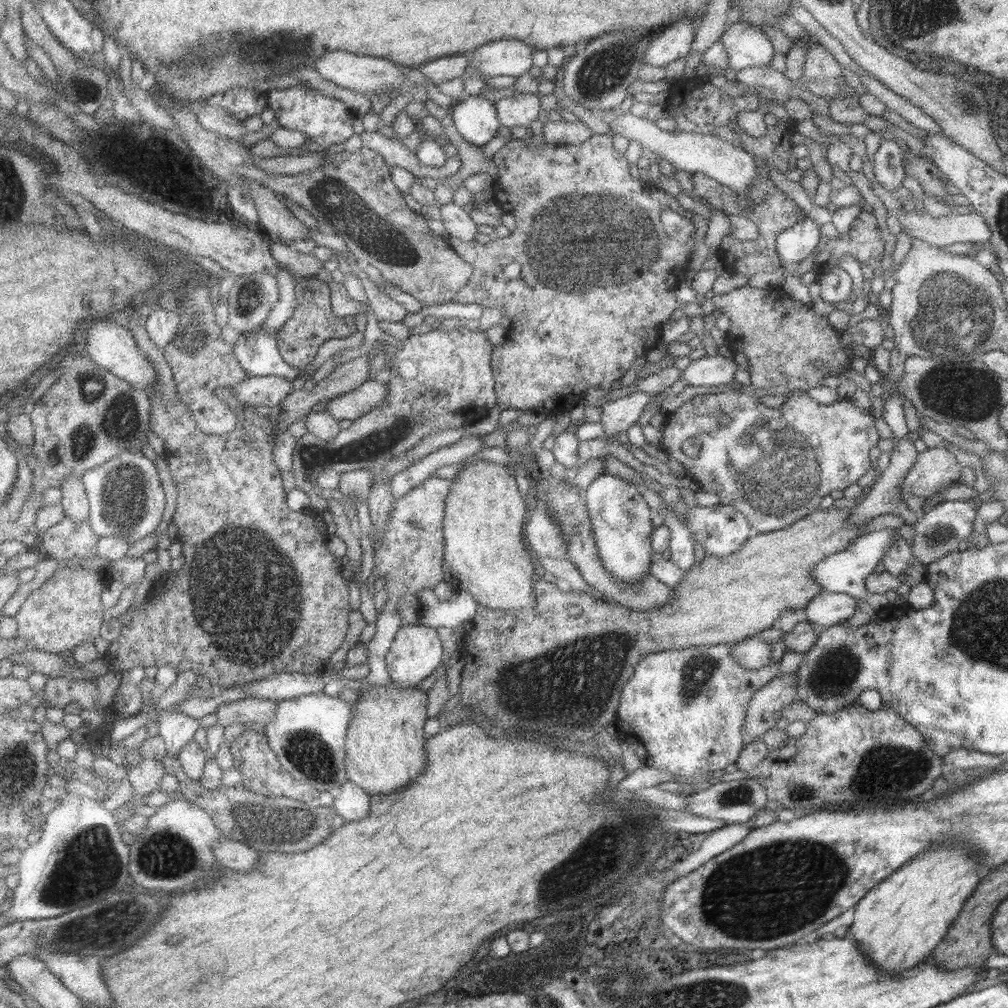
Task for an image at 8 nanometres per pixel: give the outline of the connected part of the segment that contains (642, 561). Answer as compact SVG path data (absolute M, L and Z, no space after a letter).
M608 474L595 477L583 491L586 507L596 540L600 563L611 573L613 578L625 584L637 584L648 572L652 559L650 545L654 526L649 518L649 507L632 483L624 477Z

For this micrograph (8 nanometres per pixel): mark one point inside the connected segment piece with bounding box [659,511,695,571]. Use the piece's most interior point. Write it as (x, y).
(681, 544)

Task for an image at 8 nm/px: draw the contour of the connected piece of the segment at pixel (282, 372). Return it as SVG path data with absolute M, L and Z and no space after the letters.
M255 329L239 337L234 354L250 376L283 376L289 382L301 376L301 369L288 364L279 350L277 333Z

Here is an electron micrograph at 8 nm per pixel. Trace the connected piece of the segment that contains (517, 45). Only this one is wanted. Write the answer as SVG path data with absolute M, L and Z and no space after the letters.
M496 40L471 53L471 66L487 76L523 76L533 68L533 48L519 40Z

